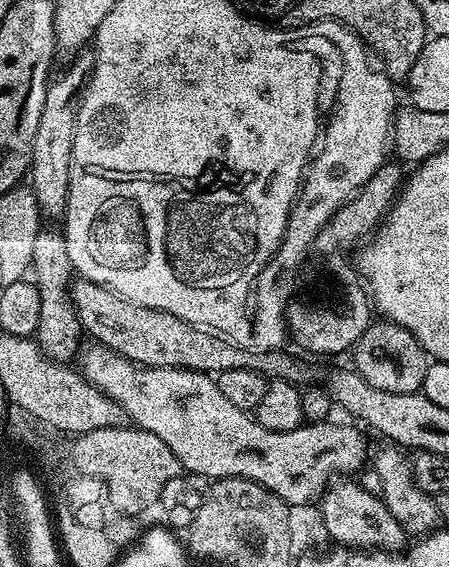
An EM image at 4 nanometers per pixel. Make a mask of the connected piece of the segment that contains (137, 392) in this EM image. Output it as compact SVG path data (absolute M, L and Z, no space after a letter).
M100 344L86 345L80 355L80 362L79 373L92 386L111 395L125 410L128 421L132 425L138 430L146 430L159 436L159 440L163 440L163 444L167 444L167 448L175 452L178 463L188 473L198 474L206 480L246 478L252 482L258 482L260 486L288 502L290 507L297 508L304 502L316 503L329 489L331 480L356 475L353 473L364 462L366 465L365 438L356 430L358 429L356 425L353 425L354 427L332 426L332 421L322 420L303 424L291 432L271 432L260 426L250 411L235 408L235 404L231 404L231 400L227 400L227 396L219 392L216 381L199 370L182 370L179 366L139 368L137 363L131 361L130 358L125 358Z

